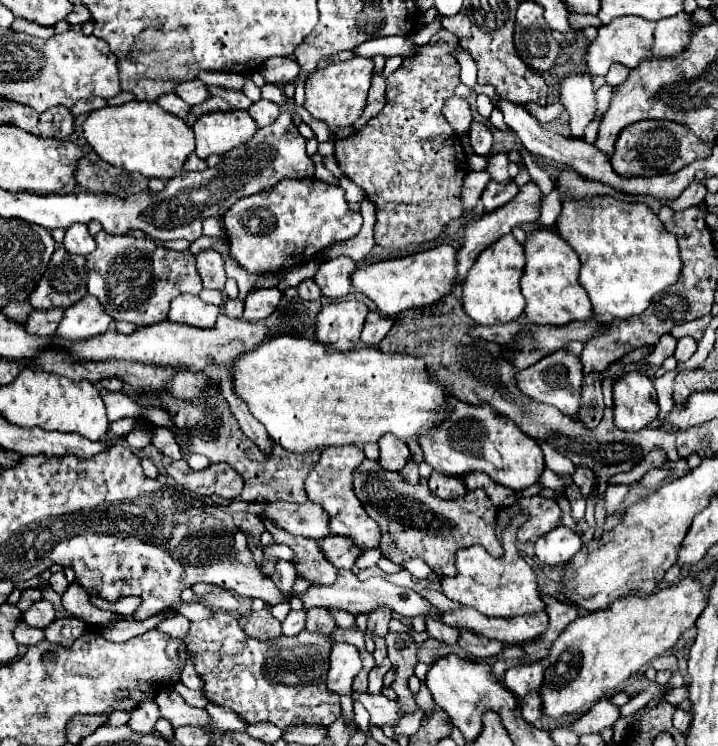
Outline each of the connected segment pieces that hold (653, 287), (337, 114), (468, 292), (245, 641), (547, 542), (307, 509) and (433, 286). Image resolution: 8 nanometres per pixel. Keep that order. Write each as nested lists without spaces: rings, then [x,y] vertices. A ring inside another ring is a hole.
[[[613,197],[589,201],[563,199],[557,231],[581,259],[579,283],[585,287],[597,315],[611,315],[615,319],[641,315],[653,295],[677,283],[683,269],[675,235],[643,203],[625,203]]]
[[[353,57],[349,61],[313,71],[305,81],[305,109],[315,119],[323,121],[331,131],[353,125],[363,113],[371,75],[373,75],[373,63],[371,59],[365,57]]]
[[[505,235],[493,245],[489,245],[469,269],[463,283],[463,309],[477,325],[499,325],[517,321],[523,315],[525,299],[521,293],[521,277],[525,267],[523,245],[513,237]]]
[[[215,609],[209,619],[189,625],[183,643],[203,681],[205,697],[233,709],[245,723],[271,721],[279,729],[301,723],[329,727],[341,715],[339,695],[327,691],[327,659],[335,643],[331,635],[303,629],[295,637],[261,641],[241,631],[235,613]]]
[[[559,525],[535,541],[535,555],[543,565],[565,565],[581,545],[581,537],[573,529]]]
[[[271,501],[263,503],[261,519],[273,521],[279,529],[285,529],[293,535],[303,535],[309,539],[323,539],[329,533],[329,517],[317,503],[287,503],[287,501]]]
[[[439,245],[427,251],[421,251],[417,255],[401,257],[401,259],[389,259],[371,263],[365,267],[359,267],[351,275],[351,283],[357,291],[367,295],[383,315],[391,317],[405,309],[419,309],[419,307],[431,307],[431,303],[439,303],[445,295],[451,295],[457,287],[457,259],[455,249],[451,245]]]

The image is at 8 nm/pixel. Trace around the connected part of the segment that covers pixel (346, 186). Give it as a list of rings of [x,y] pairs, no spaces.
[[[343,175],[340,178],[339,185],[344,189],[345,199],[349,204],[361,202],[363,199],[365,199],[365,195],[363,195],[363,189],[346,176]]]

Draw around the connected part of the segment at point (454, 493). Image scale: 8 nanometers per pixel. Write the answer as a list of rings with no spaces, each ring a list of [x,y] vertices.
[[[433,471],[431,477],[429,477],[429,489],[439,499],[457,499],[457,497],[467,493],[463,479],[443,475],[443,473],[437,473],[437,471]]]

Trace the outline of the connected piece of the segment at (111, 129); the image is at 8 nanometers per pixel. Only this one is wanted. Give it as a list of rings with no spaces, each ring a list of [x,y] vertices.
[[[129,101],[119,107],[107,105],[97,109],[83,123],[83,131],[85,139],[103,161],[113,167],[123,167],[125,171],[135,171],[157,179],[175,177],[183,169],[189,153],[195,151],[191,127],[151,101]]]

